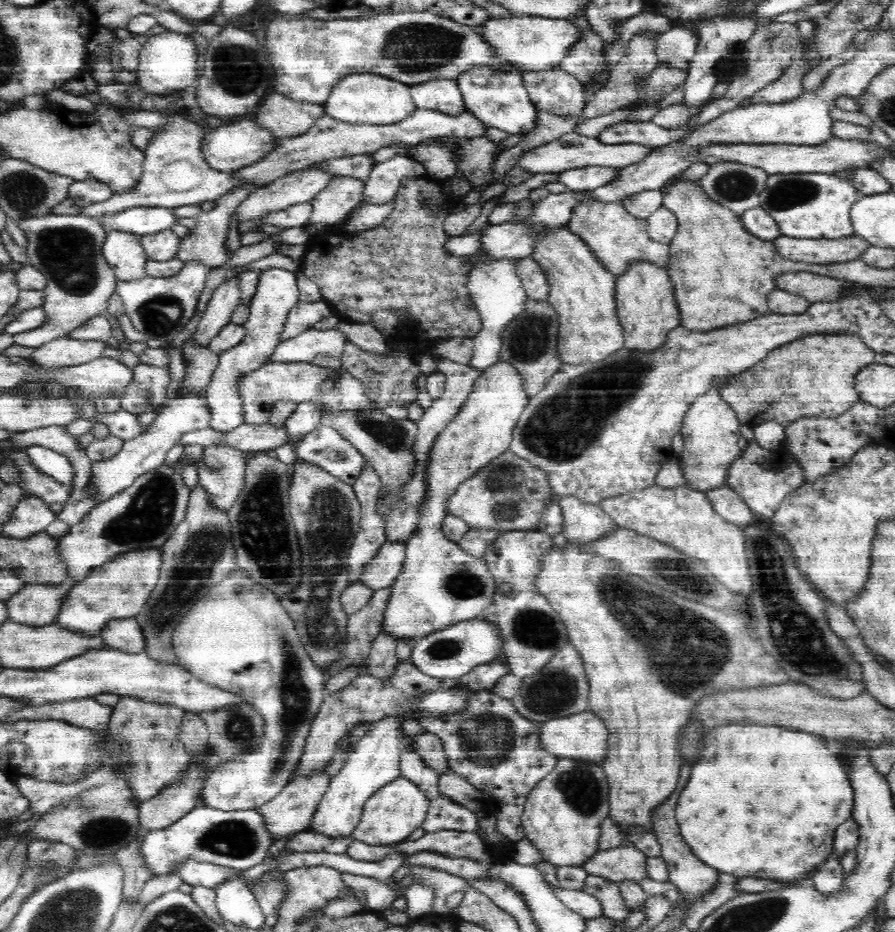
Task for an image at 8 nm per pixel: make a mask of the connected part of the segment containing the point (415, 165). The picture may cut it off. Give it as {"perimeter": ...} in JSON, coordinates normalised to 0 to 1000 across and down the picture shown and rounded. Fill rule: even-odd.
{"perimeter":[[[440,167],[420,176],[407,196],[406,217],[411,219],[429,219],[439,217],[445,208],[449,191],[467,191],[476,189],[476,179],[454,167]]]}

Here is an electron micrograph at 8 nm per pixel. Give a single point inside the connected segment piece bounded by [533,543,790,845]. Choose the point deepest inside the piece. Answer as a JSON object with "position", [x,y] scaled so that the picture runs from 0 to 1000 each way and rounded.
{"position":[726,703]}

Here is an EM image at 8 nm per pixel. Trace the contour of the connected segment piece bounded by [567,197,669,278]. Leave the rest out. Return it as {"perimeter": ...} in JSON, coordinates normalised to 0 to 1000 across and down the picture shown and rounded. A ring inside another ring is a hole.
{"perimeter":[[[658,211],[650,219],[644,219],[634,244],[655,259],[660,269],[675,284],[675,289],[679,289],[689,298],[697,295],[703,284],[711,280],[727,280],[728,283],[740,288],[746,284],[747,262],[728,258],[723,248],[723,237],[706,232],[694,218]]]}

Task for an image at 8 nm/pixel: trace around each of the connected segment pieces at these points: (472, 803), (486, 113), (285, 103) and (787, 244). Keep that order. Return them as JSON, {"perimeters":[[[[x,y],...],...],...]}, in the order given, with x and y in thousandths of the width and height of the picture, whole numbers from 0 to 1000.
{"perimeters":[[[[504,828],[491,833],[489,849],[496,856],[505,857],[527,871],[540,871],[543,876],[555,876],[558,863],[550,851],[532,847],[518,835]]],[[[530,72],[508,85],[517,100],[520,116],[545,136],[568,144],[588,146],[602,131],[602,116],[593,108],[580,77],[556,77],[545,72]]],[[[314,99],[302,101],[291,114],[288,122],[283,122],[291,134],[314,150],[344,142],[349,133],[362,123],[362,113],[344,107],[326,107]]],[[[872,252],[864,258],[872,275],[901,283],[935,283],[959,279],[971,260],[962,253],[935,256],[885,255]]]]}

